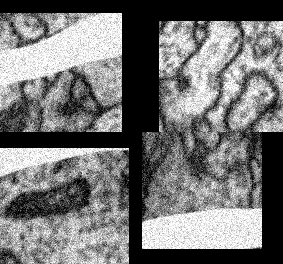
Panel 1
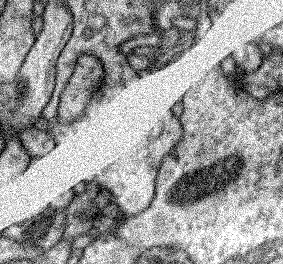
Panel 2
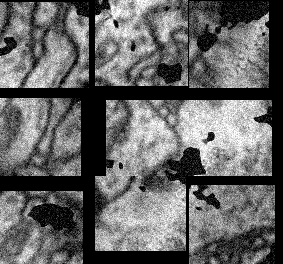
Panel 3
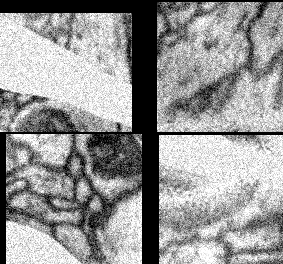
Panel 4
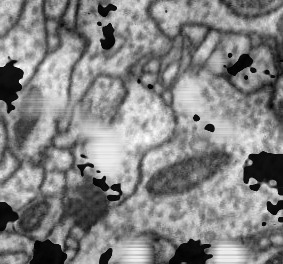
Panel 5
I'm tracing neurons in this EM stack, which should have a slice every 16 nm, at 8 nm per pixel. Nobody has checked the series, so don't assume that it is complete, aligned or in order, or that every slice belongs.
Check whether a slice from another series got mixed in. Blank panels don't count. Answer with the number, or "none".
4

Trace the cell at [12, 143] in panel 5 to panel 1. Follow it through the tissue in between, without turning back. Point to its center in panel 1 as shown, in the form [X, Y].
[180, 97]

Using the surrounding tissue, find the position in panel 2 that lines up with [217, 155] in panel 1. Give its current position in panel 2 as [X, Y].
[257, 76]

